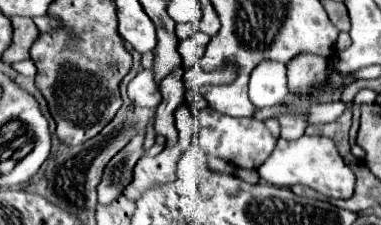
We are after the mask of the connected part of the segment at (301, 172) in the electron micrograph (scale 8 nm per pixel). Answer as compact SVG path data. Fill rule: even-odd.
M304 135L296 141L278 139L274 153L258 167L258 175L266 183L272 183L278 187L290 187L290 185L302 183L334 199L348 199L354 193L354 181L356 181L352 169L336 151L334 143L328 137L318 137L318 135L312 135L312 137Z

